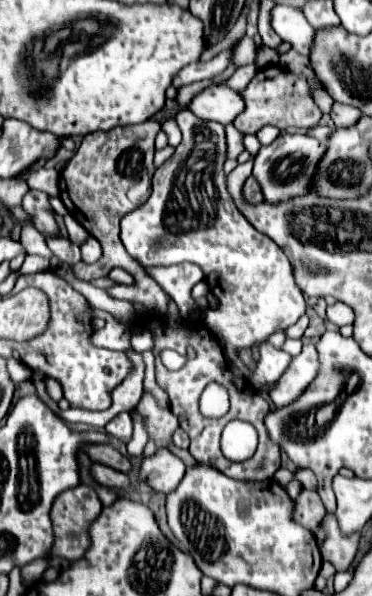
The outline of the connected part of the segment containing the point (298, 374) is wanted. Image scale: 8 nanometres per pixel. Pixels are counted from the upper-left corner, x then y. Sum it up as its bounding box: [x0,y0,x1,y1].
[268,344,318,408]

